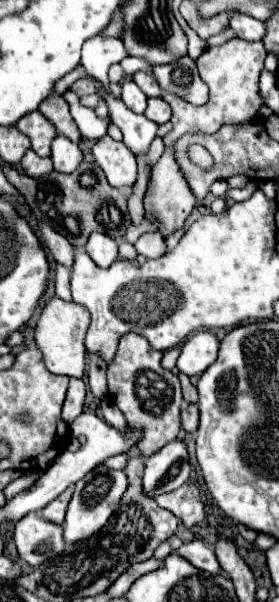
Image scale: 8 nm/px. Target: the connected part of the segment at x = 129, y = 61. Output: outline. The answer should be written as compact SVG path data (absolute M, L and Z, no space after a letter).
M128 56L128 58L124 58L122 62L122 68L124 68L124 74L128 74L128 76L132 76L132 74L136 74L138 70L150 70L152 66L144 60L144 58L134 58L134 56Z

